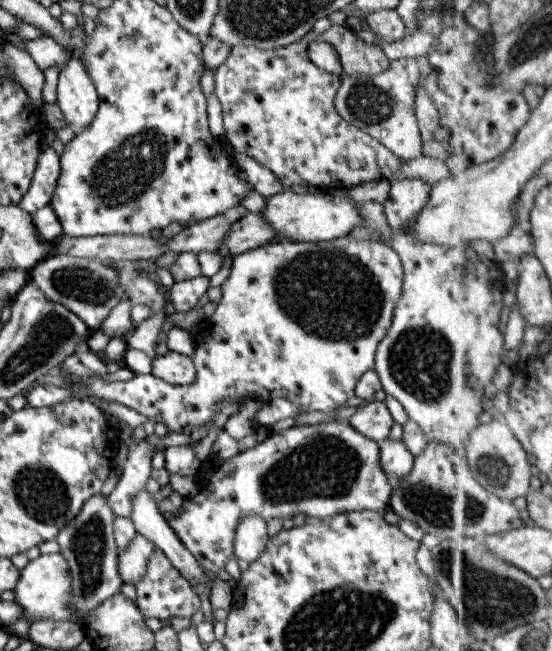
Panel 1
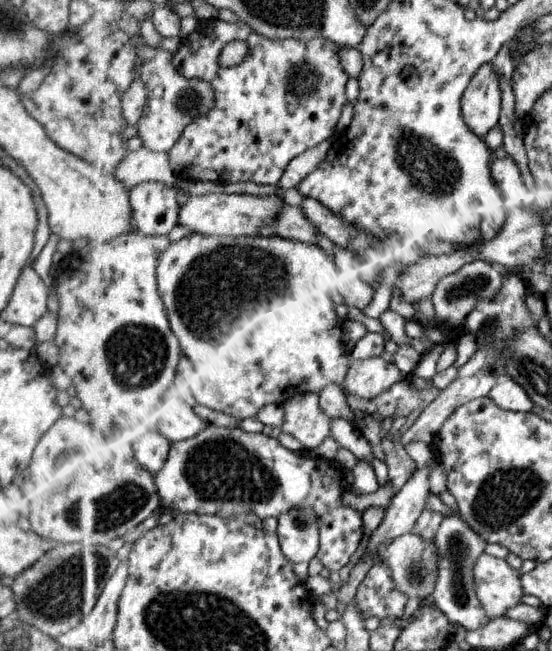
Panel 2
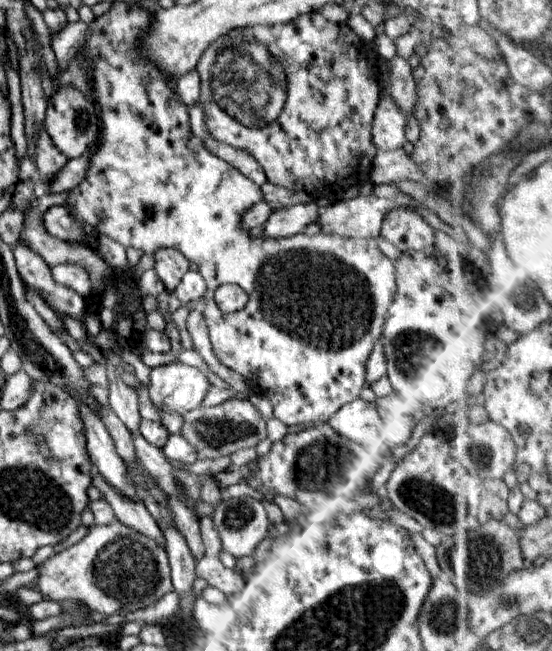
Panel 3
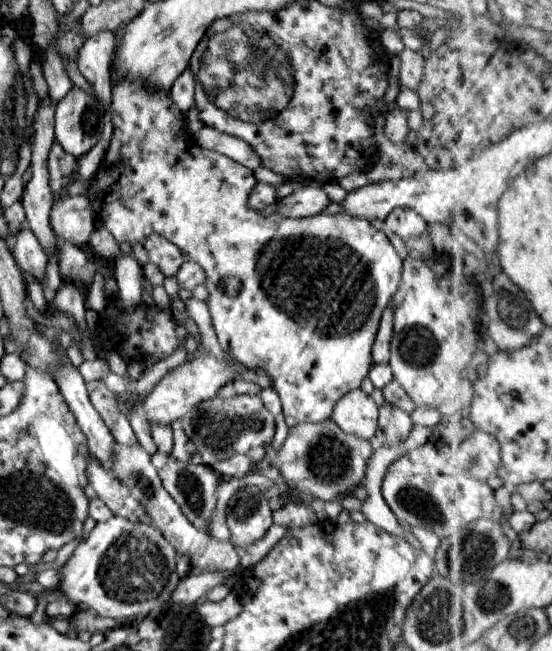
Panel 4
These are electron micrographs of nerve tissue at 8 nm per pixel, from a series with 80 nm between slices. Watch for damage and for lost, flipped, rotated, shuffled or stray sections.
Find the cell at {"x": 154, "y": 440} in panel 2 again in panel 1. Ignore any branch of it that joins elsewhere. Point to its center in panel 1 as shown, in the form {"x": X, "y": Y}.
{"x": 395, "y": 460}

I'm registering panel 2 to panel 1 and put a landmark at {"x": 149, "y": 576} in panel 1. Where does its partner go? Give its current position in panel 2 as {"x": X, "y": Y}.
{"x": 397, "y": 579}

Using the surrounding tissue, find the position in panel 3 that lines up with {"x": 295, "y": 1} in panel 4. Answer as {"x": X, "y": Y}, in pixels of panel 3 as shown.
{"x": 292, "y": 7}

